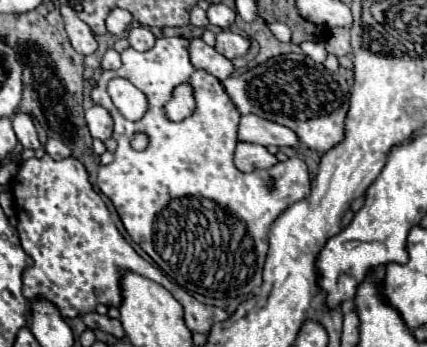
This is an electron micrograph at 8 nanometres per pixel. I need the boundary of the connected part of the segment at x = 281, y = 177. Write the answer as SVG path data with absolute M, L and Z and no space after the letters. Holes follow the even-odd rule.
M159 38L157 44L147 52L137 52L127 48L121 54L121 68L103 72L97 86L91 92L91 100L111 114L115 122L113 138L117 140L117 150L113 154L113 162L109 166L99 166L97 186L99 190L113 202L127 234L135 244L139 244L153 262L191 294L209 296L209 298L235 298L247 296L261 286L261 272L267 256L267 234L275 218L297 200L309 196L309 174L307 166L299 158L289 158L287 162L279 162L267 170L253 170L253 172L239 172L233 166L233 150L237 144L237 124L239 124L239 110L227 96L223 84L201 70L195 70L189 60L189 40L185 38ZM183 76L195 88L197 108L193 116L183 122L169 122L163 114L165 102L171 98L171 92L177 84L183 82ZM111 78L127 78L131 80L149 100L149 110L145 118L139 122L125 120L117 108L113 106L107 94L107 82ZM135 132L145 132L149 136L149 146L143 152L137 152L129 146ZM267 178L275 180L275 190L265 188Z

